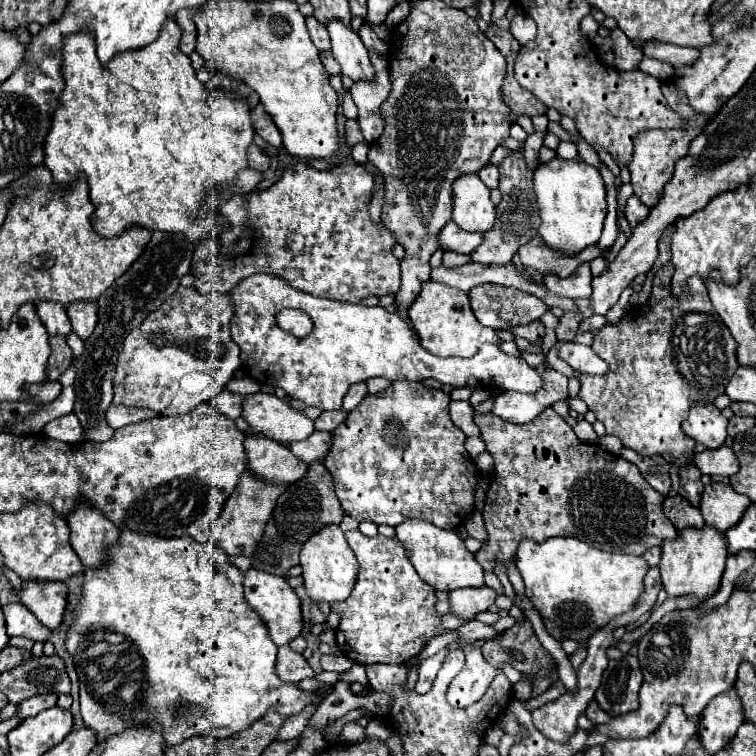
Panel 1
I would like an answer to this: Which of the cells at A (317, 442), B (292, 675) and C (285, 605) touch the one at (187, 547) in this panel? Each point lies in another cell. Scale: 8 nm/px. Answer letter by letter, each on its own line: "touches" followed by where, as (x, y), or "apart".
A: apart
B: touches (277, 674)
C: touches (257, 613)

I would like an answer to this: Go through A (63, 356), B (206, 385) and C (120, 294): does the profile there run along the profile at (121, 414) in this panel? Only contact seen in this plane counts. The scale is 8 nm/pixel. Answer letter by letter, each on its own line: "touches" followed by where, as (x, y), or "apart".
A: apart
B: touches (136, 407)
C: touches (106, 420)

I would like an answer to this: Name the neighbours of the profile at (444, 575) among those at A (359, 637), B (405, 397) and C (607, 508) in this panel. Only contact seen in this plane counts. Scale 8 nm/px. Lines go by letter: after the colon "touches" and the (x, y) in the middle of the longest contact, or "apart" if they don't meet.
A: touches (413, 565)
B: touches (425, 520)
C: touches (478, 563)

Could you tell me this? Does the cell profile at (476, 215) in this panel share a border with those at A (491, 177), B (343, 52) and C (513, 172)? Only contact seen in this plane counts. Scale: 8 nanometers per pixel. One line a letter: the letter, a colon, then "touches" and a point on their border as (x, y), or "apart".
A: touches (483, 182)
B: apart
C: touches (493, 223)

